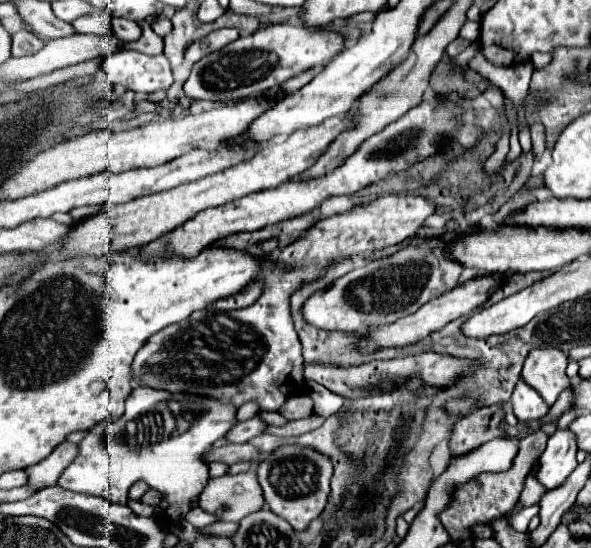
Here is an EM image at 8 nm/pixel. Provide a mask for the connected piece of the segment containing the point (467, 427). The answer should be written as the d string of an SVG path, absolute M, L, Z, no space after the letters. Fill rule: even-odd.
M496 404L496 406L480 408L476 412L472 412L470 416L458 420L454 424L454 434L450 440L452 456L464 454L470 448L484 444L496 436L504 436L500 430L502 416L504 416L504 412L502 412L500 404Z

